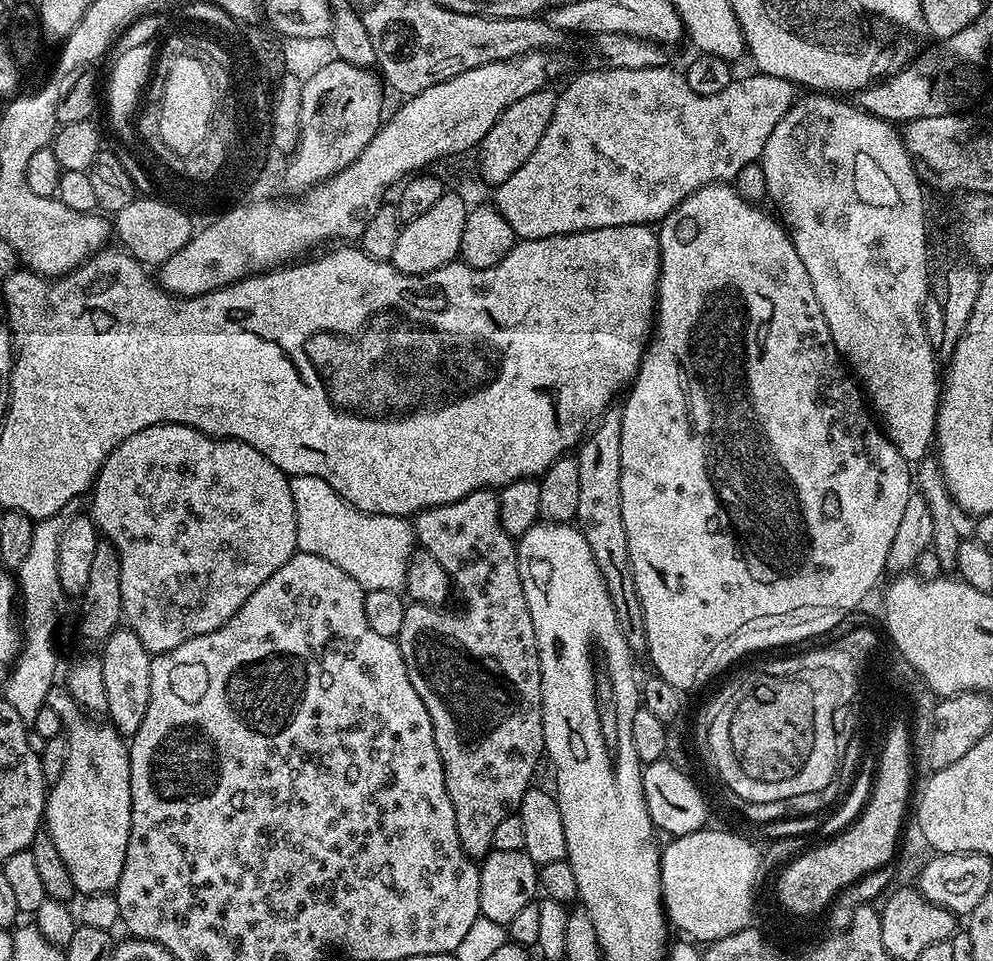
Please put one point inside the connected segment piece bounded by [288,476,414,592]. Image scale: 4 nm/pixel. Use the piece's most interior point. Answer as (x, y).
(375, 550)

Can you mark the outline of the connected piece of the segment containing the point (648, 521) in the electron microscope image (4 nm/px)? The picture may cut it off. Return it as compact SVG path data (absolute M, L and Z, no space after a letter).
M725 182L725 183L722 183L722 184L714 184L714 183L710 183L710 184L708 184L708 185L707 185L707 186L705 186L705 187L704 187L704 188L700 188L700 189L699 189L699 190L698 190L698 191L696 191L696 192L695 192L695 193L694 193L694 194L690 194L690 195L689 195L689 196L688 196L688 197L687 197L687 198L686 198L686 199L684 199L684 201L682 201L682 203L681 203L681 204L679 204L679 205L678 205L678 206L677 206L677 207L676 207L676 208L675 208L675 209L674 209L674 211L673 211L673 212L672 212L672 213L670 213L670 214L669 214L669 216L666 216L666 217L664 217L664 219L663 219L663 220L661 220L661 221L659 221L659 224L658 224L658 235L659 235L659 238L660 238L660 277L659 277L659 278L658 278L658 282L657 282L657 283L656 283L656 310L655 310L655 313L654 313L654 331L653 331L653 333L652 333L652 335L651 335L651 337L650 337L650 339L649 339L649 341L648 341L648 347L647 347L647 349L646 349L646 351L645 351L645 353L644 353L644 357L643 357L643 358L642 358L642 362L641 362L641 363L640 363L640 369L639 369L639 370L637 370L637 372L636 372L636 378L635 378L635 380L633 380L633 381L632 381L632 383L631 383L631 385L630 385L630 387L629 387L629 388L628 388L628 389L627 389L627 392L626 392L626 397L627 397L627 396L628 396L628 401L626 401L626 402L625 402L625 404L624 404L624 413L622 413L622 414L621 414L621 416L620 416L620 424L619 424L619 423L618 423L618 431L619 431L619 434L620 434L620 449L621 449L621 450L622 450L622 466L621 466L621 467L620 467L620 494L621 494L621 496L622 496L622 526L624 526L624 527L625 527L625 528L626 528L626 538L627 538L627 539L628 539L628 549L629 549L629 550L630 550L630 566L631 566L631 567L632 567L632 573L633 573L633 574L634 574L634 586L635 586L635 587L636 587L636 593L637 593L637 594L638 594L638 602L639 602L639 603L640 603L640 609L641 609L641 610L642 610L642 618L643 618L643 619L644 619L644 629L645 629L645 630L646 630L646 642L647 642L647 643L648 643L648 650L647 650L647 653L646 653L646 656L647 656L647 659L648 659L648 658L650 658L650 659L652 659L652 664L653 664L653 666L654 666L654 667L656 667L656 668L653 668L653 669L654 669L654 672L655 672L655 675L657 675L657 676L661 676L661 677L662 677L662 678L666 678L666 682L670 682L670 686L675 686L675 685L676 685L676 684L692 684L692 676L696 676L696 664L700 664L700 660L704 660L704 652L708 652L708 648L712 648L712 644L716 644L716 640L724 640L724 636L728 636L728 632L732 632L732 628L740 628L740 624L744 624L744 620L752 620L752 619L753 619L753 618L754 618L754 617L756 617L756 616L764 616L764 612L785 612L785 611L786 611L786 609L788 609L788 608L796 608L796 604L827 604L827 605L828 605L828 604L852 604L852 605L853 605L853 606L854 606L854 607L855 607L855 608L856 608L856 609L859 609L859 608L860 608L860 607L861 607L861 605L863 605L863 600L864 600L864 599L866 599L866 598L867 598L867 596L868 596L868 591L870 591L870 590L871 590L871 588L872 588L872 587L874 587L874 586L875 586L875 584L876 584L876 583L878 583L878 582L879 582L879 580L880 580L880 575L882 575L882 574L883 574L883 575L885 575L885 572L886 572L886 569L887 569L887 567L888 567L888 555L889 555L889 554L890 554L890 542L894 542L894 534L895 534L895 533L896 533L896 532L897 532L897 531L898 531L898 525L900 525L900 523L902 523L902 514L903 514L903 512L905 512L905 510L906 510L906 502L910 502L910 498L911 498L911 497L912 497L912 495L914 495L914 472L913 472L913 469L912 469L912 468L911 468L911 467L910 467L910 461L908 461L908 460L907 460L907 458L906 458L906 457L905 457L905 456L903 456L903 454L902 454L902 453L900 453L900 452L899 452L899 451L898 451L898 449L896 449L896 448L895 448L895 446L893 446L893 444L891 444L891 443L890 443L890 441L888 441L888 437L887 437L887 436L885 436L885 435L884 435L884 433L883 433L883 431L881 431L881 429L880 429L880 428L879 428L879 427L878 427L878 424L877 424L877 421L876 421L876 420L875 420L875 419L874 419L874 416L873 416L873 413L872 413L872 412L871 412L871 411L870 411L870 408L869 408L869 405L868 405L868 404L867 404L867 403L866 403L866 400L865 400L865 397L864 397L864 396L863 396L863 395L862 395L862 389L861 389L861 387L860 387L860 385L859 385L859 383L857 383L857 381L856 381L856 380L855 380L855 379L853 379L853 377L852 377L852 376L851 376L851 375L850 375L850 372L849 372L849 369L848 369L848 368L847 368L847 367L846 367L846 365L845 365L845 363L844 363L844 361L843 361L843 359L842 359L842 357L841 357L841 354L840 354L840 352L839 352L839 351L838 351L838 349L836 349L836 347L835 347L835 346L834 346L834 338L830 338L830 326L826 326L826 314L822 314L822 306L818 306L818 294L814 294L814 286L810 286L810 274L806 274L806 266L802 266L802 258L798 258L798 250L797 250L797 249L796 249L796 248L795 248L795 246L794 246L794 245L792 245L792 237L791 237L791 235L789 235L789 233L788 233L788 232L787 232L787 231L786 231L786 228L785 228L785 225L784 225L784 224L783 224L783 223L781 223L781 221L780 221L780 220L779 220L779 219L777 219L777 217L776 217L776 216L775 216L775 215L772 215L772 216L767 216L767 214L766 214L766 213L764 213L764 212L763 212L763 210L762 210L762 209L760 209L760 206L757 206L757 205L756 205L756 204L755 204L755 203L753 203L753 201L750 201L750 200L748 200L748 199L747 199L747 198L746 198L746 197L744 197L744 196L741 196L741 195L740 195L740 193L739 193L739 192L737 192L737 191L736 191L736 189L735 189L735 187L733 187L733 185L732 185L732 184L731 184L731 183L728 183L728 182Z

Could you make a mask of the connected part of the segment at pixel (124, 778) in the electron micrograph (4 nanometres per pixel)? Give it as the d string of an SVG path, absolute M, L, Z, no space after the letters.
M54 686L48 691L47 707L58 714L63 735L67 739L65 766L56 784L47 789L44 802L43 827L57 847L66 870L73 880L75 891L80 894L108 894L122 878L126 862L126 846L132 825L132 795L130 794L129 745L111 723L99 724L99 719L85 713L76 700L63 687Z

